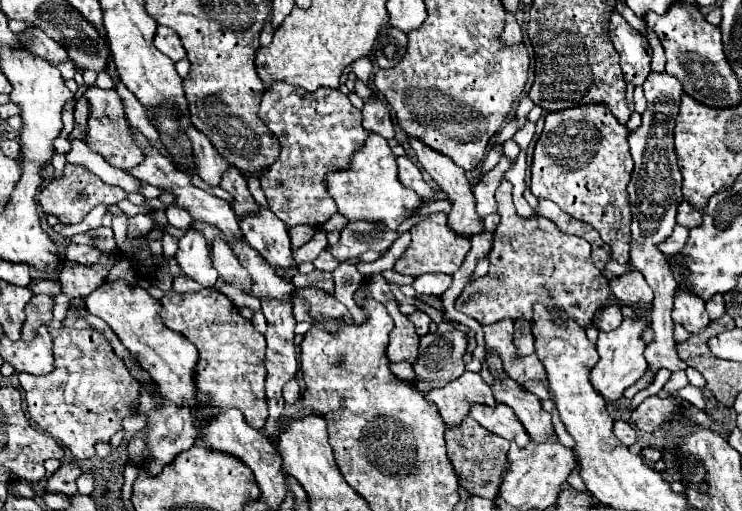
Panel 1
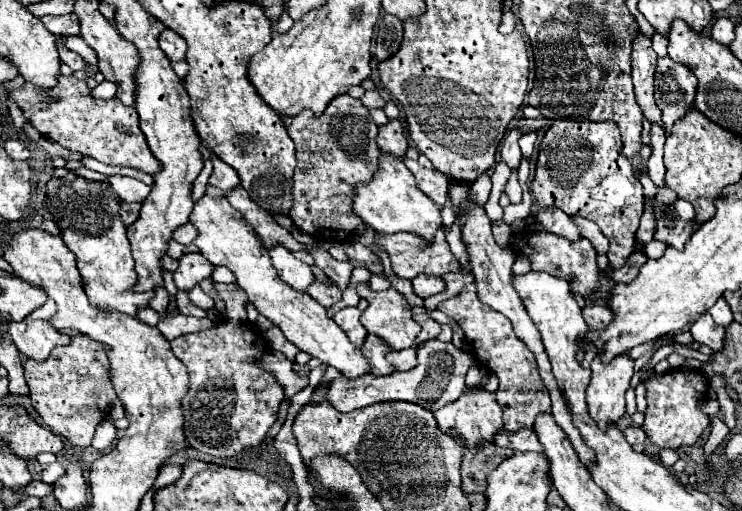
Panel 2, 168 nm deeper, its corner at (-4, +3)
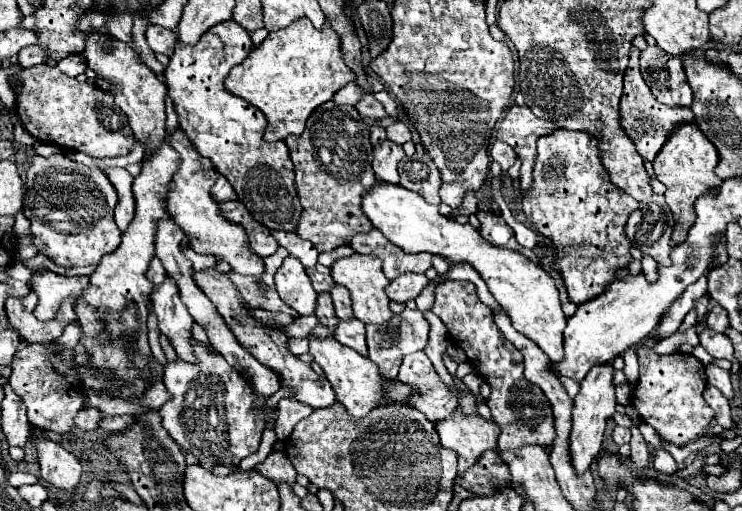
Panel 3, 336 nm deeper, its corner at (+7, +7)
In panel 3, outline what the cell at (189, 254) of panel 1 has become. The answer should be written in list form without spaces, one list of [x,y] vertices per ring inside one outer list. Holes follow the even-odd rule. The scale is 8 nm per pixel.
[[[165,275],[165,281],[157,285],[157,289],[153,289],[151,299],[161,333],[165,333],[169,341],[173,341],[173,347],[183,361],[195,361],[189,343],[193,317],[189,317],[189,311],[181,303],[177,283],[173,281],[173,277]]]

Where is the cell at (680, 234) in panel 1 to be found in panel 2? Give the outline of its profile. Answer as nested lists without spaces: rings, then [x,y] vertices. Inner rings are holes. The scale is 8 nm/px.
[[[650,241],[650,243],[644,247],[644,253],[646,253],[646,257],[650,257],[650,259],[658,259],[658,257],[662,257],[664,249],[666,249],[666,243],[662,243],[662,241]]]

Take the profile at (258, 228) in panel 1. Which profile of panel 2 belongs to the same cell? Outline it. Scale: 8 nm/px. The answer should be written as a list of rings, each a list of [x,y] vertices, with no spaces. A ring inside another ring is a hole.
[[[282,245],[268,249],[272,263],[280,275],[282,281],[286,281],[292,289],[306,293],[306,289],[314,283],[314,275],[312,269],[308,265],[304,265],[302,261],[298,261],[288,249],[284,249]]]

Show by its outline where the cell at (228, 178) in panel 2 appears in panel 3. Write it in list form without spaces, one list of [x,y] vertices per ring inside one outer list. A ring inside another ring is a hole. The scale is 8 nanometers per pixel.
[[[217,175],[217,181],[215,181],[213,189],[211,189],[211,195],[213,195],[217,201],[231,201],[231,199],[237,199],[233,187],[231,187],[229,181],[227,181],[225,177],[221,177],[221,175]]]

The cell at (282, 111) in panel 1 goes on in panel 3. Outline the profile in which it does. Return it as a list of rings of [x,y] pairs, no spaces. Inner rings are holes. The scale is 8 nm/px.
[[[327,101],[311,113],[305,133],[289,135],[285,143],[291,153],[295,189],[303,207],[295,233],[311,241],[321,253],[347,245],[357,233],[367,233],[373,225],[361,211],[361,193],[371,189],[375,181],[371,169],[373,145],[369,141],[369,125],[357,109]]]

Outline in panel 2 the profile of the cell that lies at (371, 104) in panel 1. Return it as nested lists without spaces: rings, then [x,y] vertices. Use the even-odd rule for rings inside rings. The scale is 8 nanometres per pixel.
[[[390,121],[388,125],[382,125],[378,129],[378,147],[382,153],[394,155],[398,159],[402,159],[408,151],[408,139],[404,135],[404,127],[400,121]]]

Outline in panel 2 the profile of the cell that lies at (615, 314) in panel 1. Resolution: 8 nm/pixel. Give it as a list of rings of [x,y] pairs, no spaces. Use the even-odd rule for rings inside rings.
[[[586,305],[582,309],[582,317],[590,329],[602,329],[612,321],[612,311],[604,305]]]

